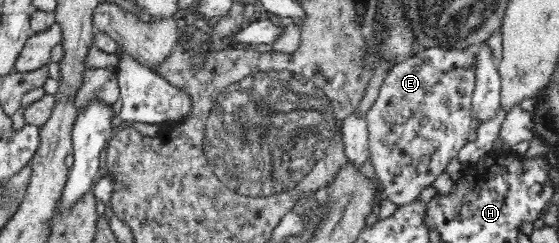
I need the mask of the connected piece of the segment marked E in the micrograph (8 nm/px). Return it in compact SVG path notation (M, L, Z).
M427 48L417 50L406 61L393 64L384 78L376 101L366 114L370 160L383 185L386 198L397 205L415 201L442 174L453 156L465 146L472 121L472 94L475 86L475 55L468 50Z

